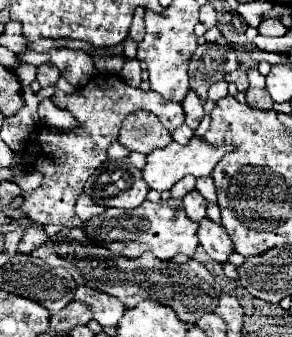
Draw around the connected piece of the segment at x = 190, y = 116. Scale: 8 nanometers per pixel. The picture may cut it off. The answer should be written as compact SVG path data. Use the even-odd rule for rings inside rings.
M191 90L187 92L185 100L181 102L183 106L183 112L185 112L185 124L191 128L191 130L197 130L201 118L203 118L203 104L201 100L197 98L197 94L193 94Z

